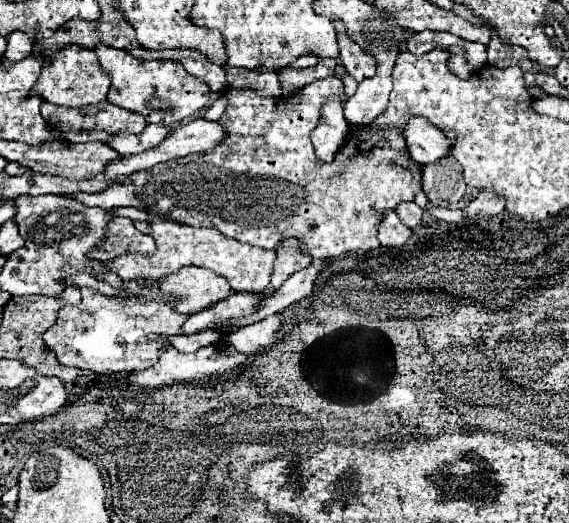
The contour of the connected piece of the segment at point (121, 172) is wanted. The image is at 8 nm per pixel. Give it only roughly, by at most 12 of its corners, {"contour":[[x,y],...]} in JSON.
{"contour":[[192,120],[154,148],[120,156],[106,180],[220,144],[220,122]]}

